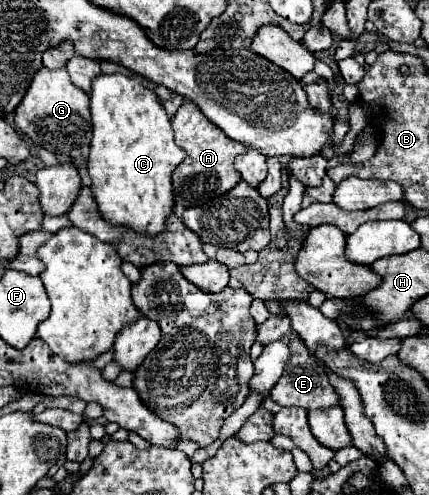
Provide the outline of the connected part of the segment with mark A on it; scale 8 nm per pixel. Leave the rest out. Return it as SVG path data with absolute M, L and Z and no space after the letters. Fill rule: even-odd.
M192 101L182 103L182 107L176 111L176 115L172 117L172 129L176 135L174 137L176 143L186 151L186 159L172 173L174 213L182 215L184 209L202 205L230 191L242 179L234 169L234 159L236 155L246 151L246 145L226 137L216 125L212 125L206 117L202 117L202 111Z

